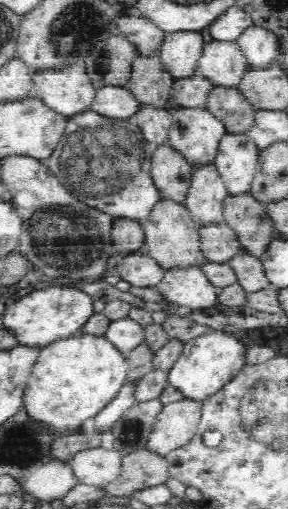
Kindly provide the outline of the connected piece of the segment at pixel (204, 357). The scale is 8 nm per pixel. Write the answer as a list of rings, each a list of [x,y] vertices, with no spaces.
[[[208,328],[204,334],[185,341],[183,352],[177,362],[170,368],[169,384],[178,388],[185,398],[204,400],[221,390],[227,382],[245,366],[248,348],[233,334],[226,334],[215,328]]]

